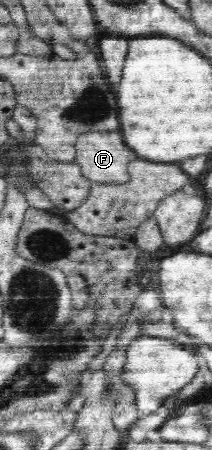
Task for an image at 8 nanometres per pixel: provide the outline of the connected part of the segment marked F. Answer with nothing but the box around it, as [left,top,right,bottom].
[75,132,137,183]

